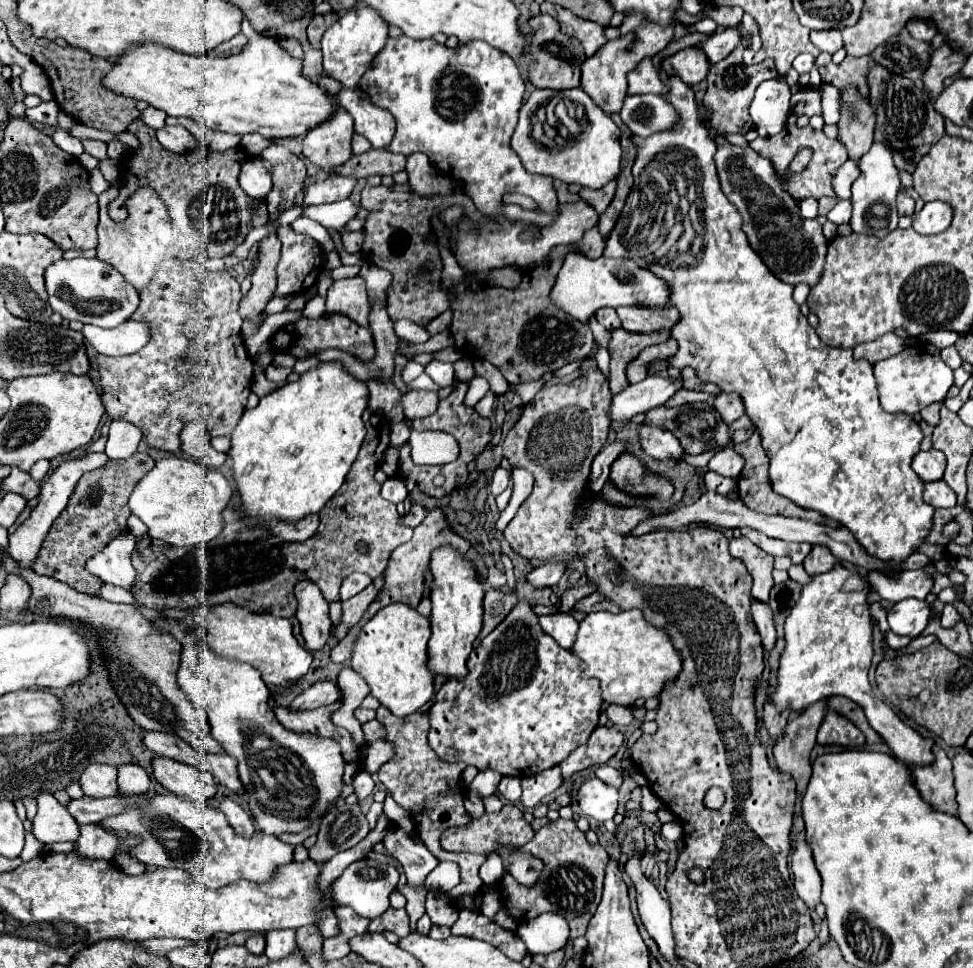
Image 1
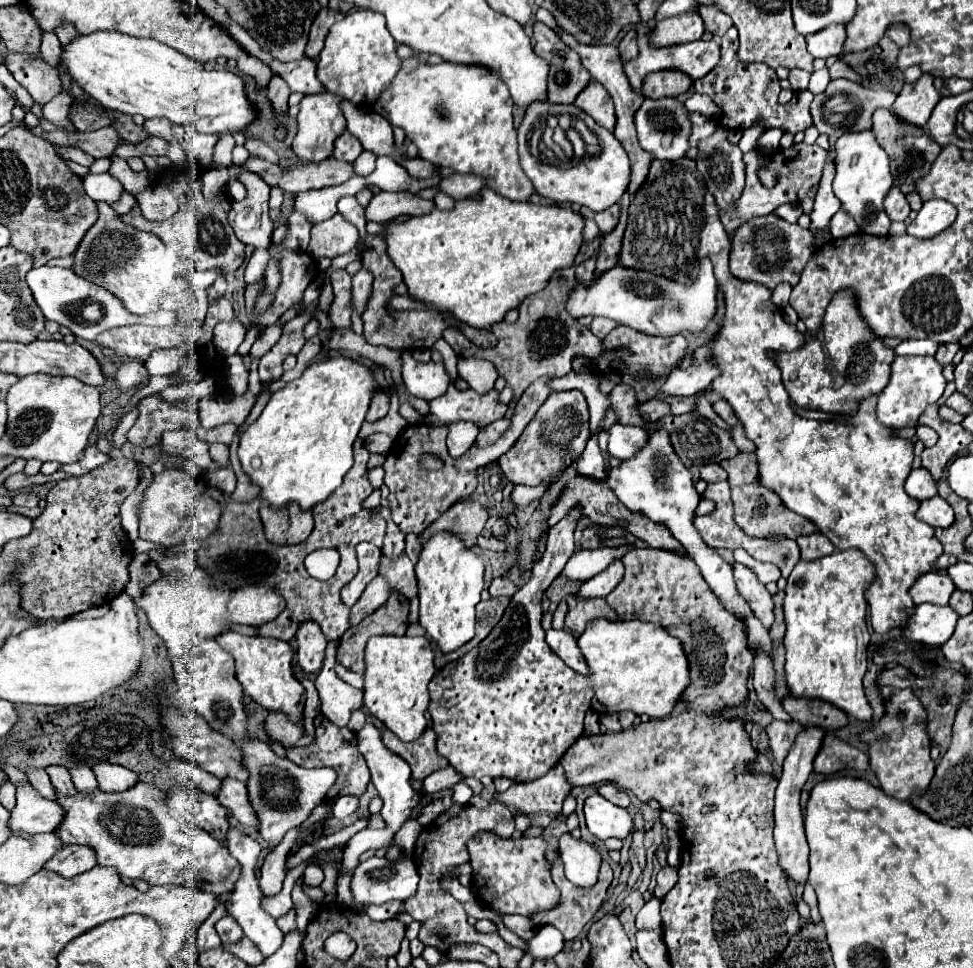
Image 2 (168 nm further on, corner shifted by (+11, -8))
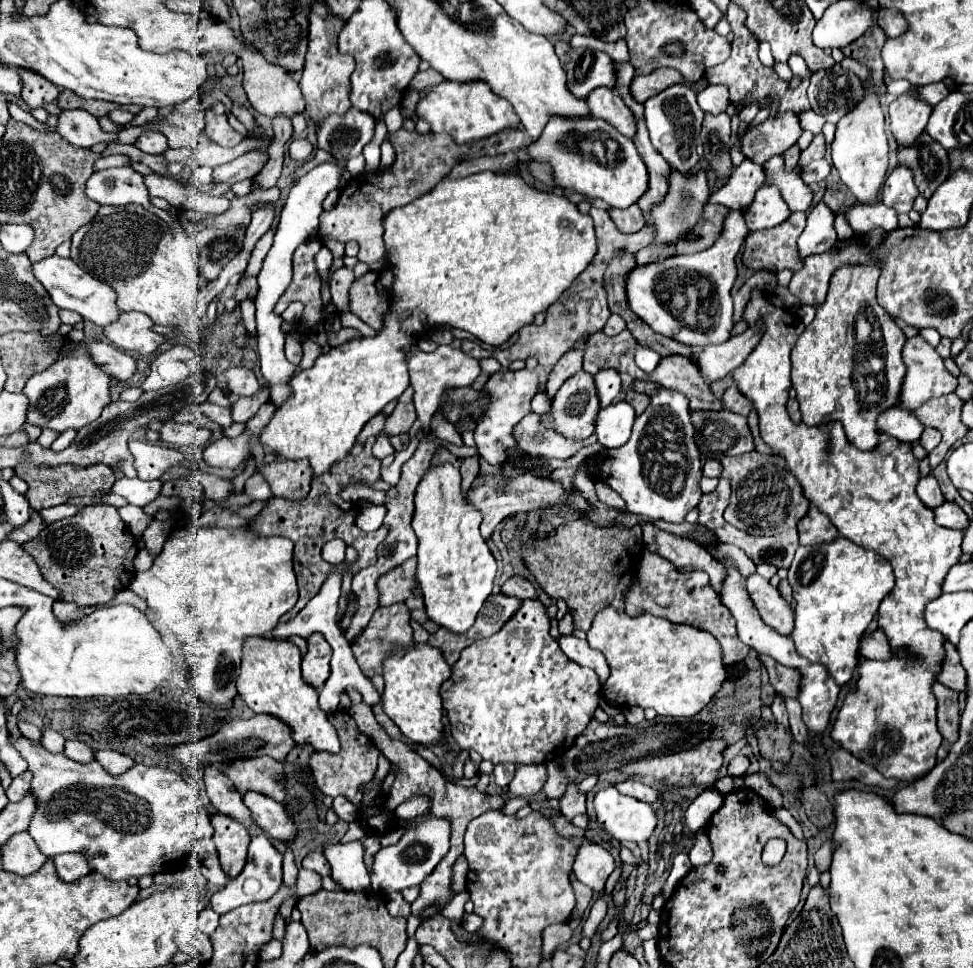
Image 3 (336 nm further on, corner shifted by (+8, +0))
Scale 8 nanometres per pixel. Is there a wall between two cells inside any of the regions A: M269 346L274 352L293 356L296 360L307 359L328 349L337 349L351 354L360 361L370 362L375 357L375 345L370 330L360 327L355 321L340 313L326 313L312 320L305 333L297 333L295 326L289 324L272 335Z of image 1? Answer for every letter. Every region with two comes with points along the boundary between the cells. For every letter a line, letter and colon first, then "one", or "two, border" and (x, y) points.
A: one

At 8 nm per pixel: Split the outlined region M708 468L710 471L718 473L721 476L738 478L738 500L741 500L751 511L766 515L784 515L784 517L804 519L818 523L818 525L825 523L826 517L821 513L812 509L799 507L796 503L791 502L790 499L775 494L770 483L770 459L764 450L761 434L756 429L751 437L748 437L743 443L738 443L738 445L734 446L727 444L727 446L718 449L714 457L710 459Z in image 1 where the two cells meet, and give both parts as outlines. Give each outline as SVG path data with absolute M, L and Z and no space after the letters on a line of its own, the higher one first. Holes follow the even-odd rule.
M754 430L751 437L748 437L743 443L738 443L734 445L734 450L737 454L741 455L745 459L745 466L740 475L738 475L738 500L741 500L747 508L751 511L756 511L757 513L764 513L766 515L784 515L784 517L794 517L797 519L804 519L806 521L811 521L813 523L818 523L818 525L823 525L825 523L826 517L821 513L814 511L812 509L805 509L804 507L799 507L796 503L782 497L782 495L775 494L775 491L771 488L770 483L770 459L764 450L761 434L758 430Z
M727 444L727 446L718 449L708 463L710 471L724 477L738 478L743 466L745 466L745 459L736 453L732 444Z

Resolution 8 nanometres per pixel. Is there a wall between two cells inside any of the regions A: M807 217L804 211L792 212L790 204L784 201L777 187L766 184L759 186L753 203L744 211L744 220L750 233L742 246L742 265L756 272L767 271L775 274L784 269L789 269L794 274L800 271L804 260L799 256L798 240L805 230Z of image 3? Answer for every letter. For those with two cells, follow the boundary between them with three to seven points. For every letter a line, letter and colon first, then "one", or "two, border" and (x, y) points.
A: two, border (792, 212), (784, 221), (771, 228), (749, 231)

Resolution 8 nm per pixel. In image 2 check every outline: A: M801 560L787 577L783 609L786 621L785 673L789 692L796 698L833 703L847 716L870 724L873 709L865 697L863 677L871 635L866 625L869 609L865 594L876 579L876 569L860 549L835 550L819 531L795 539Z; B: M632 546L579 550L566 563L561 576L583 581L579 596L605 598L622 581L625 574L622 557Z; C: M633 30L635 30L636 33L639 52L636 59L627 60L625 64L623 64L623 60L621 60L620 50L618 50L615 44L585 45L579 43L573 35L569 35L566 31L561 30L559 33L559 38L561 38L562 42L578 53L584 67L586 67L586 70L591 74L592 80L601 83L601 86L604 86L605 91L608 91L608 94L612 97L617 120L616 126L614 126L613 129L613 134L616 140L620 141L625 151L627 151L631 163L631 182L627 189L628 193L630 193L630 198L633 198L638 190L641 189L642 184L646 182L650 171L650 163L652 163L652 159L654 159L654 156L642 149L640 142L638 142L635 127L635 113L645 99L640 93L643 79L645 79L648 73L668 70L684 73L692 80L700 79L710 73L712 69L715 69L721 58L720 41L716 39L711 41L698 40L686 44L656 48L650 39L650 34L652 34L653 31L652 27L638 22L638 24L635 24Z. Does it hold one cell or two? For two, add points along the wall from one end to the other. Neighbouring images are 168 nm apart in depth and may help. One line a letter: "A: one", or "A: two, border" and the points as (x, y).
A: two, border (835, 550), (819, 558), (801, 560)
B: two, border (620, 560), (616, 558), (601, 571), (583, 582)
C: two, border (624, 64), (623, 70), (630, 85), (639, 93)

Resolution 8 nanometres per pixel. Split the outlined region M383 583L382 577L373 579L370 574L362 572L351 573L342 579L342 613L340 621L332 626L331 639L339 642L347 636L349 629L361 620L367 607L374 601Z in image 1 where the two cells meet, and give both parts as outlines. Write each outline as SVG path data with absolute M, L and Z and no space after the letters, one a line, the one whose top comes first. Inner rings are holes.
M354 572L342 579L340 587L340 600L345 601L353 598L354 595L363 591L365 587L371 584L373 578L370 574L364 574L362 572Z
M376 577L372 580L369 586L363 589L363 591L354 595L351 599L342 601L340 621L337 624L333 624L331 639L339 642L347 636L349 629L361 620L361 616L364 615L367 607L369 607L372 601L374 601L380 588L383 587L383 583L384 581L382 581L382 577Z

